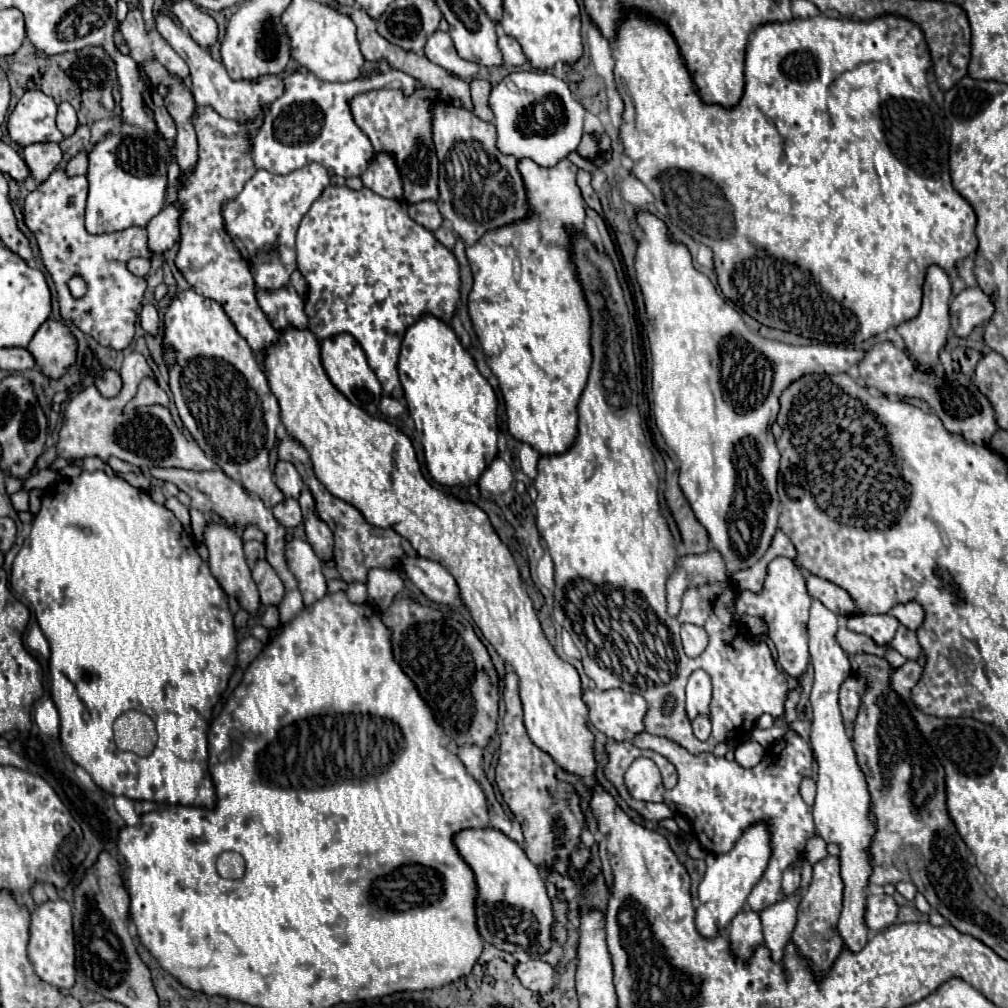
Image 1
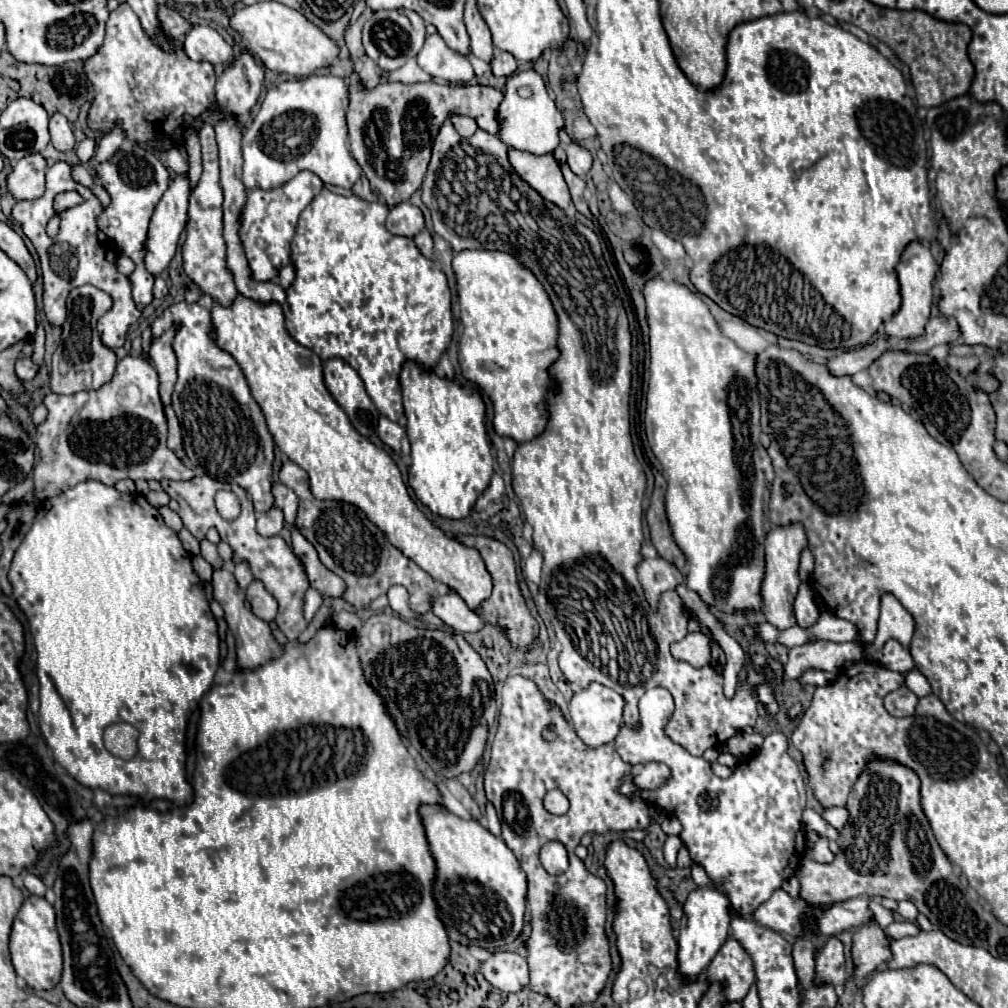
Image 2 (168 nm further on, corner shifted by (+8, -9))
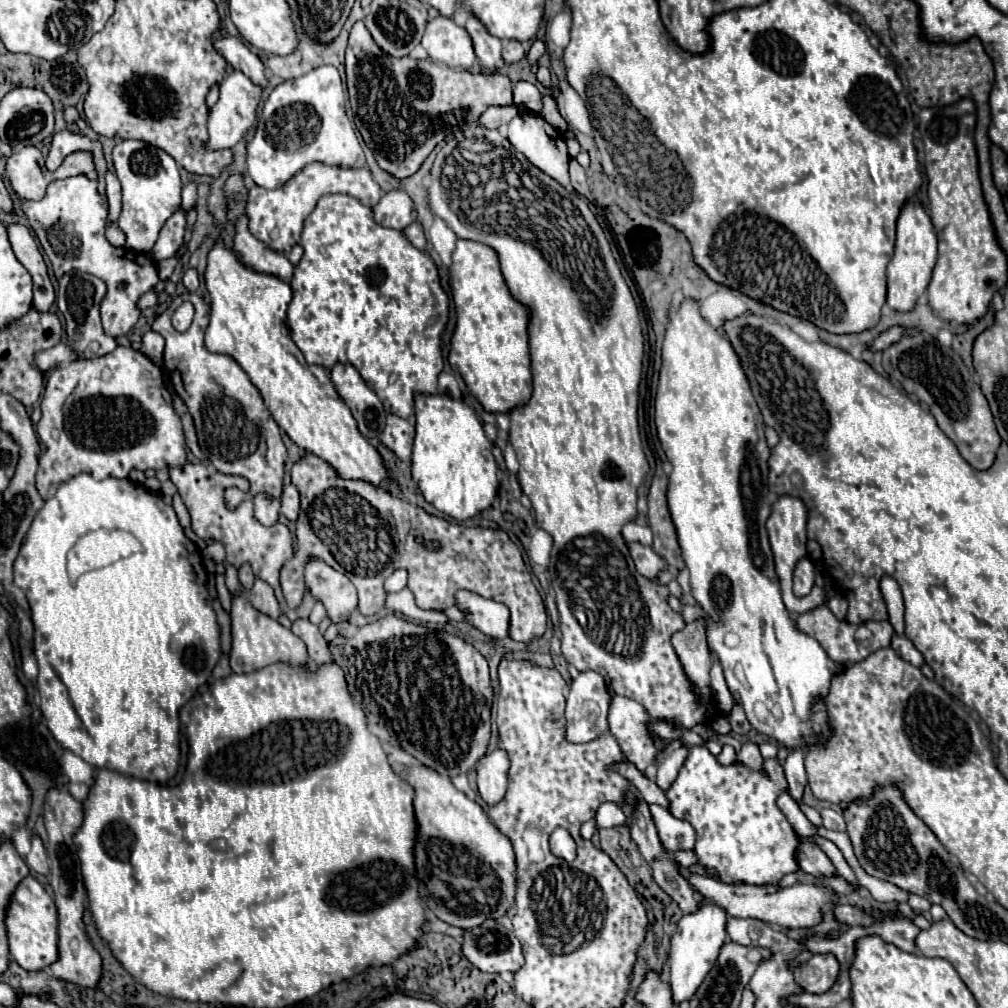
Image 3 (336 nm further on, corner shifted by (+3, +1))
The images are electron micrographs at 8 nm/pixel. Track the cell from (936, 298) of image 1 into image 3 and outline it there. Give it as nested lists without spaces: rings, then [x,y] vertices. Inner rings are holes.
[[[908,200],[898,216],[898,224],[896,224],[896,250],[894,256],[888,264],[888,304],[894,310],[900,312],[908,312],[914,308],[918,296],[924,294],[926,284],[930,282],[932,276],[932,268],[936,264],[936,256],[938,256],[938,240],[936,240],[936,232],[934,226],[930,222],[930,216],[926,214],[924,206],[918,200]]]

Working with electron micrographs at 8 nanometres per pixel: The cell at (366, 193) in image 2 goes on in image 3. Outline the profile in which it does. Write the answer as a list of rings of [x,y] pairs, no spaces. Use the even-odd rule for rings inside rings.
[[[314,162],[306,166],[300,174],[288,180],[282,188],[266,190],[256,184],[248,188],[246,216],[250,234],[268,244],[270,248],[278,248],[278,252],[290,252],[294,244],[300,242],[304,220],[316,208],[316,202],[326,194],[348,194],[360,200],[364,206],[374,206],[380,200],[380,186],[374,182],[368,168],[346,168],[346,166],[326,166],[322,162]]]

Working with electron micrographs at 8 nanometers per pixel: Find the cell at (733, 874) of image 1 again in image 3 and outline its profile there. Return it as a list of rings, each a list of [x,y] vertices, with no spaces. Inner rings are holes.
[[[702,902],[698,912],[686,914],[678,922],[678,930],[670,940],[670,990],[674,1004],[682,1004],[694,996],[710,968],[714,966],[718,952],[726,938],[726,912],[716,904]]]

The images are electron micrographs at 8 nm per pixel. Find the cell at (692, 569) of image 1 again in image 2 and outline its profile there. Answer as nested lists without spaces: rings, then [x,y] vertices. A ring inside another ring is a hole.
[[[645,558],[639,568],[639,580],[645,590],[645,598],[653,610],[659,606],[659,598],[667,590],[675,590],[679,584],[685,582],[685,576],[673,566],[671,562],[663,558]]]

